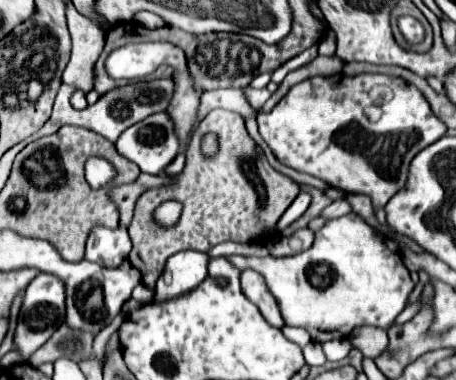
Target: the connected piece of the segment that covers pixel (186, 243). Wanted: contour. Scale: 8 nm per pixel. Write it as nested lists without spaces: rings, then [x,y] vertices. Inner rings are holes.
[[[211,110],[199,122],[187,148],[183,172],[169,178],[169,186],[153,188],[139,196],[135,216],[129,226],[133,242],[129,262],[141,272],[143,284],[149,288],[155,288],[167,258],[181,250],[209,252],[225,240],[263,242],[265,228],[273,228],[299,194],[299,186],[291,178],[269,166],[261,148],[247,134],[243,118],[239,114],[225,114],[225,110]],[[207,132],[215,132],[219,136],[219,152],[213,160],[203,160],[199,152],[201,136]],[[165,200],[179,200],[183,204],[183,214],[175,228],[161,228],[153,222],[153,210]]]

